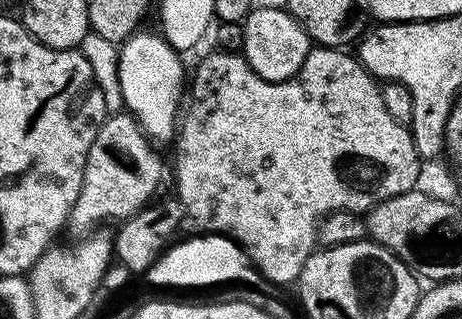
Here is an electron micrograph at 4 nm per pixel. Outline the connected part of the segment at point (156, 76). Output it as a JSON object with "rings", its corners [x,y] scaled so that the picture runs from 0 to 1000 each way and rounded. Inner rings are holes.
{"rings":[[[340,97],[288,103],[260,144],[253,172],[255,248],[268,339],[286,357],[297,389],[305,395],[305,414],[325,445],[377,439],[379,408],[387,392],[396,270],[405,254],[405,216],[400,229],[392,185],[394,169],[377,157]]]}

